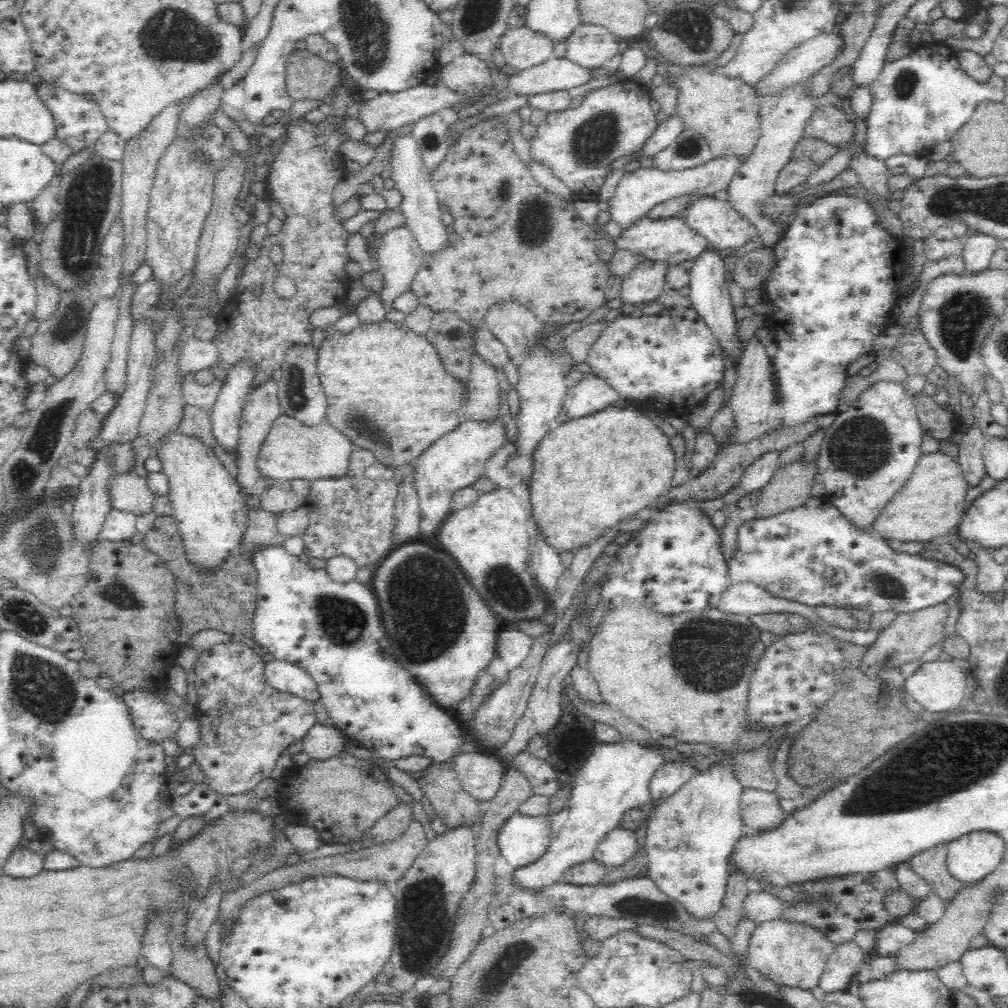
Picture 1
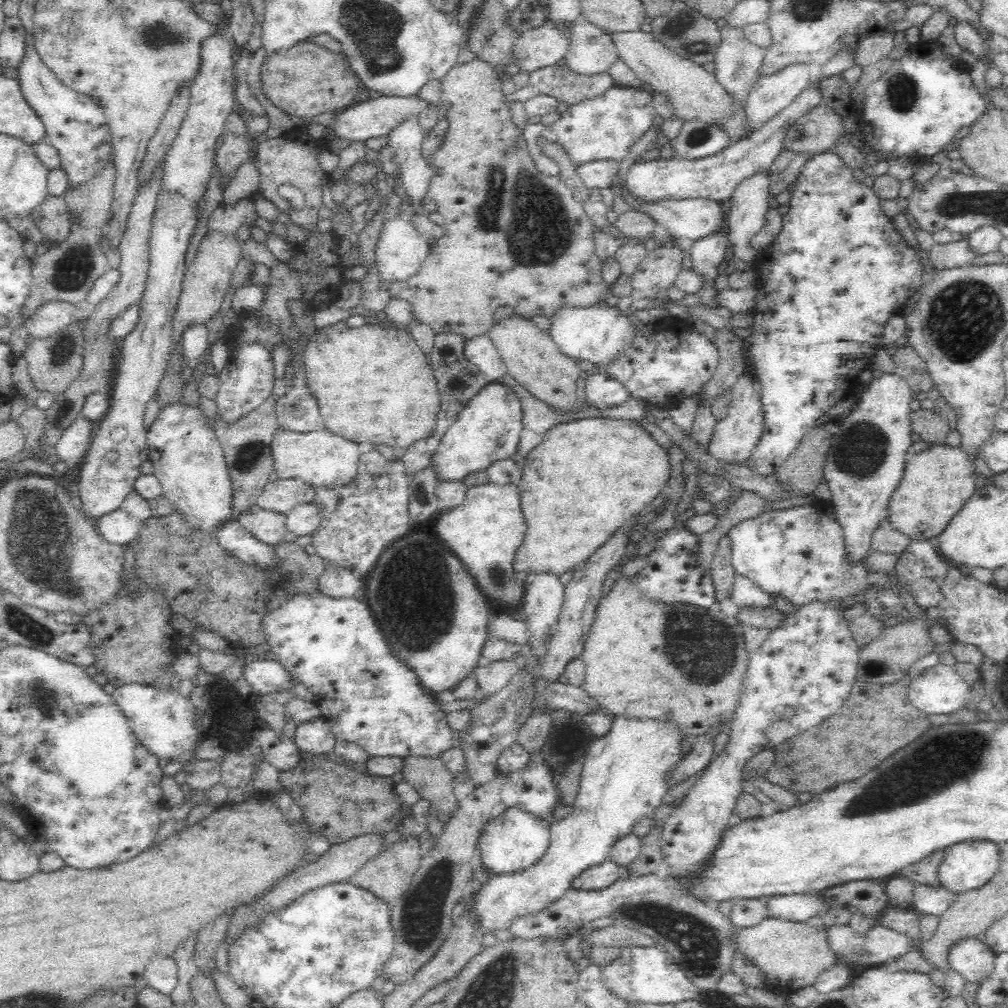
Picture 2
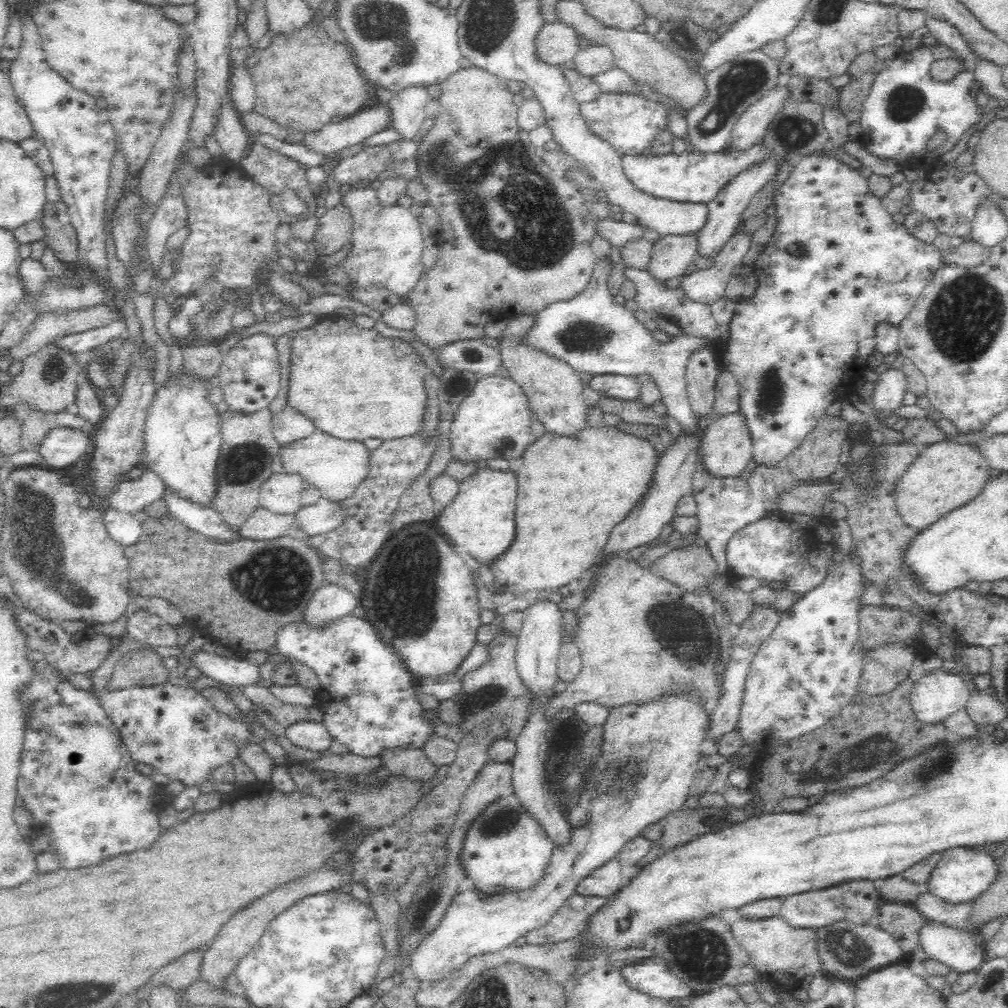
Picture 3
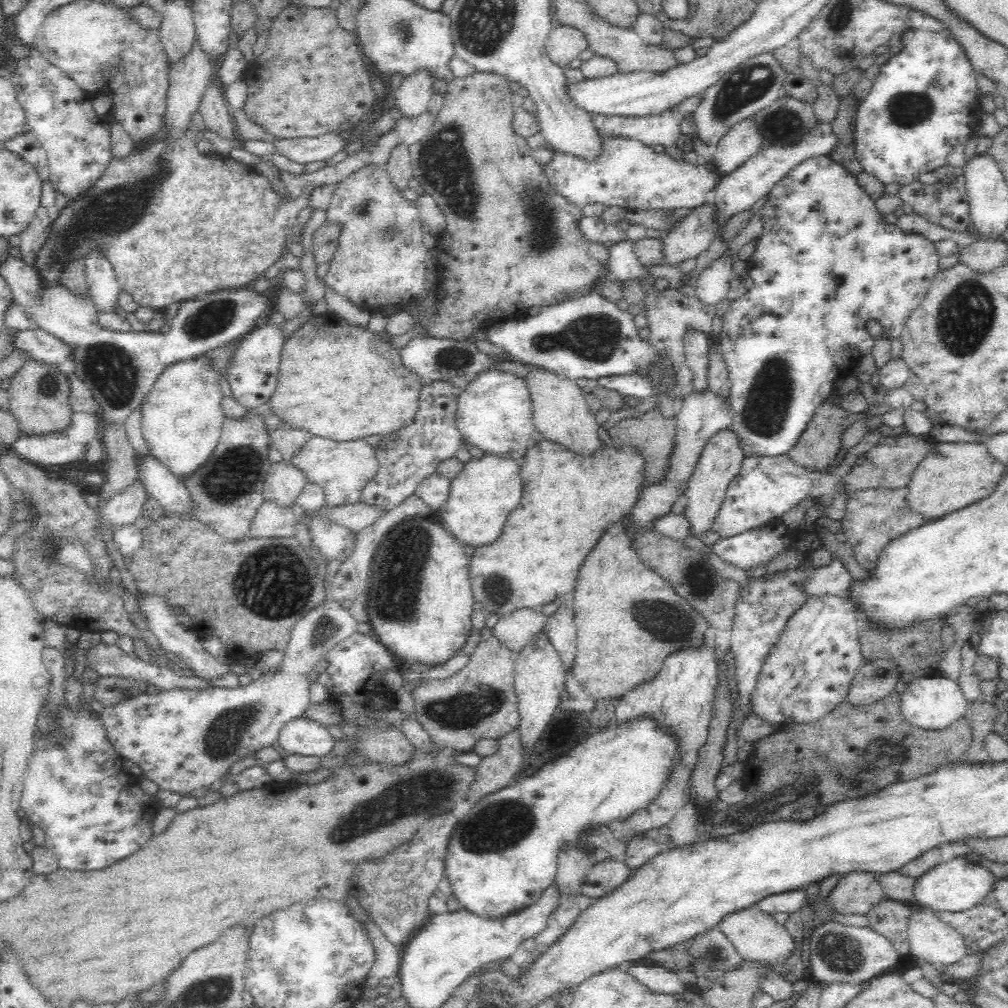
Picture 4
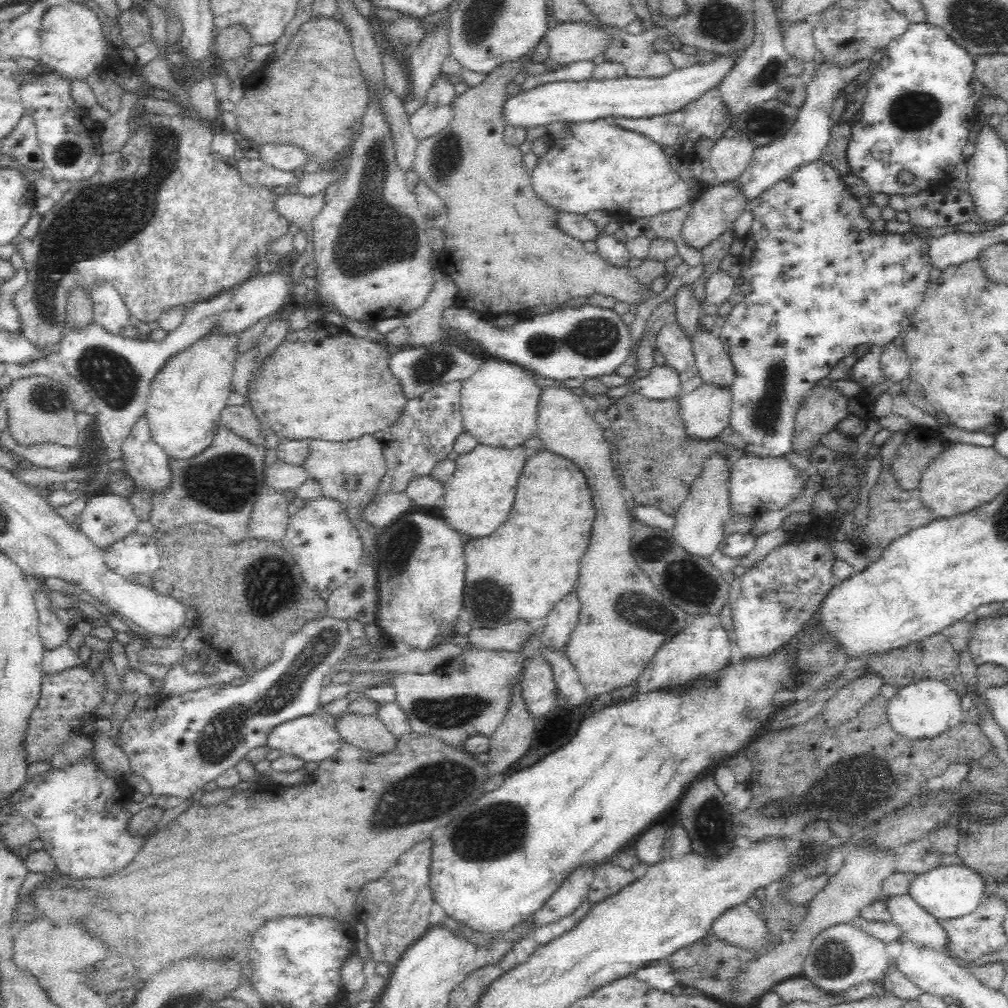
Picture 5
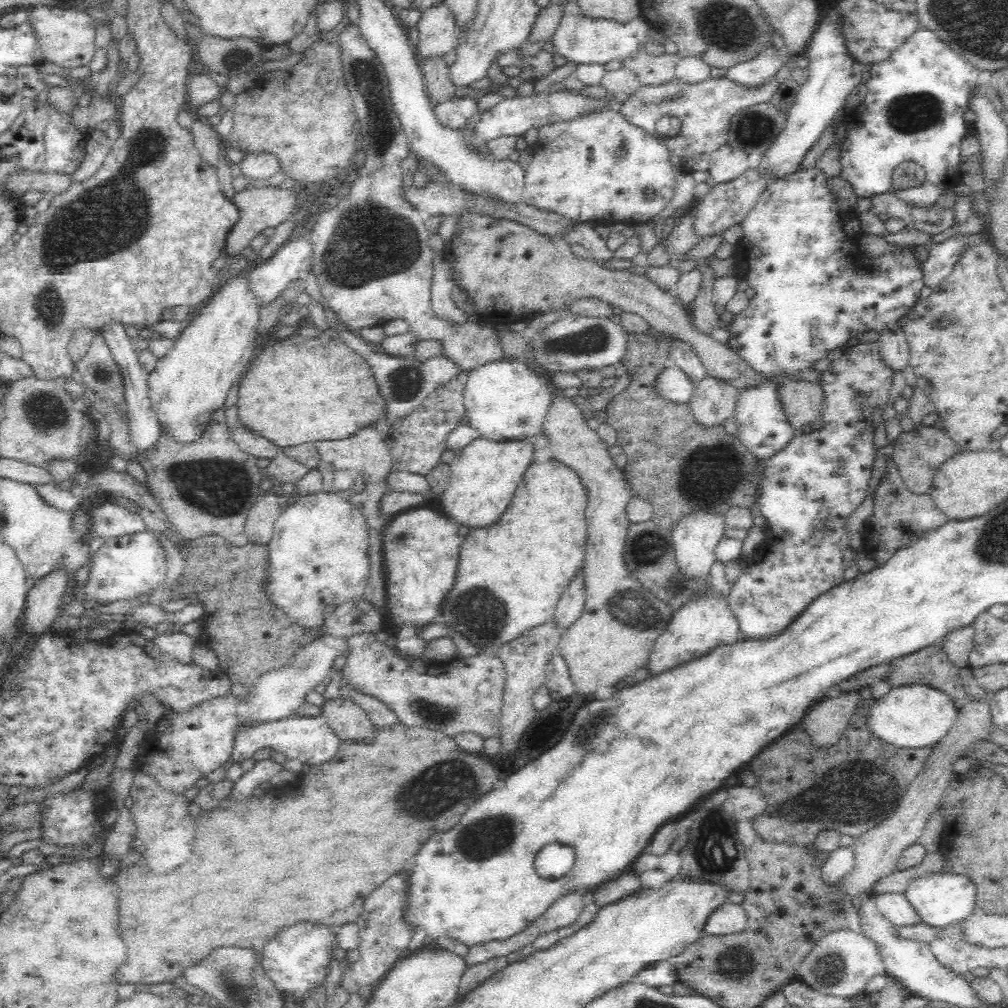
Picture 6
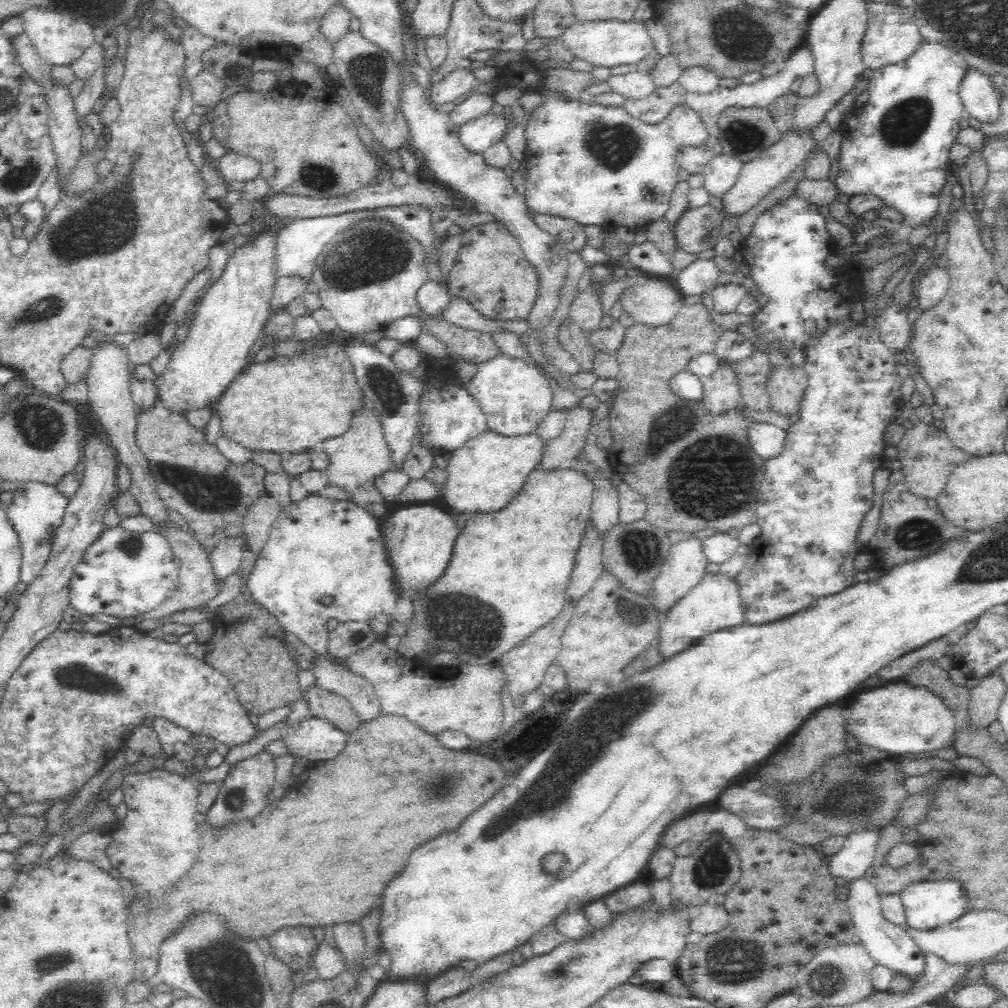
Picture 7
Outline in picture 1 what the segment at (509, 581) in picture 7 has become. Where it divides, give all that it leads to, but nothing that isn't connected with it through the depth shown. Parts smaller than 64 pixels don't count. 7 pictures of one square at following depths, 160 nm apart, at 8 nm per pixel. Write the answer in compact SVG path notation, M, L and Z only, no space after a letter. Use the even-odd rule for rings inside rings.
M619 403L577 419L570 419L548 431L548 434L538 444L538 450L534 452L535 464L533 466L535 466L535 472L532 475L530 504L532 516L536 520L538 529L548 537L548 543L556 548L558 554L570 551L576 552L578 548L587 546L600 536L602 530L609 530L610 526L614 526L619 520L628 518L643 508L651 507L664 493L670 490L675 483L675 458L677 457L674 455L674 450L668 440L670 440L669 436L666 436L662 432L662 428L658 428L656 421L650 420L647 413L634 409L621 408Z

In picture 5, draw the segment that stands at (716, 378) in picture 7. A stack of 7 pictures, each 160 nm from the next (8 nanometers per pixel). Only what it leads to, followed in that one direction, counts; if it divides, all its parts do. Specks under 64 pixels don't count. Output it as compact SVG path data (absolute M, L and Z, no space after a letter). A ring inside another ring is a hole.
M702 383L696 391L679 399L684 432L690 440L713 440L730 426L732 392L730 388Z

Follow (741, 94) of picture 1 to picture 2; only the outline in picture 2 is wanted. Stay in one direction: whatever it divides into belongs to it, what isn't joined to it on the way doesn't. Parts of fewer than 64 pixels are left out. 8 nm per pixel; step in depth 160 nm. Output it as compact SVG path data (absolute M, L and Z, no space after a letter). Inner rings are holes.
M640 31L610 33L617 48L618 57L627 64L634 76L644 81L656 92L667 96L670 106L674 108L676 118L682 122L701 120L706 125L718 127L730 143L748 138L753 126L748 123L746 104L738 101L716 77L716 73L704 70L693 60L682 58L668 50L663 44L652 38L651 33Z

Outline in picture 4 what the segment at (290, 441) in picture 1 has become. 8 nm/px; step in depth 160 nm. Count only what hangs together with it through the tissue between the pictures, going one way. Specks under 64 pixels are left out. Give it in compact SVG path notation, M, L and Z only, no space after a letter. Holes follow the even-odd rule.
M322 436L310 438L298 452L291 456L288 464L298 468L308 479L322 487L325 492L325 503L329 505L356 504L364 485L378 472L375 448L366 444L366 439L337 441L326 440Z

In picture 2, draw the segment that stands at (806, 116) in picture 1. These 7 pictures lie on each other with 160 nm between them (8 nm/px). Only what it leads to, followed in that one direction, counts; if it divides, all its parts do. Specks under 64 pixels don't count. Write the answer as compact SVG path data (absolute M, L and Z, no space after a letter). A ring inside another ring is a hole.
M760 169L753 172L750 176L744 177L732 191L727 208L727 217L729 220L729 234L727 235L729 243L734 245L734 260L744 260L754 262L758 252L750 245L750 239L766 224L766 214L768 212L768 197L770 194L770 173L768 169Z

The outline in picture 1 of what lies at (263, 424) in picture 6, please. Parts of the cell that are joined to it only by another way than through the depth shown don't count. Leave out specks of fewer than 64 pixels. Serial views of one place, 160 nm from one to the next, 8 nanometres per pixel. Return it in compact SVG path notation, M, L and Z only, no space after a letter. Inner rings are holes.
M387 318L380 322L358 326L348 335L330 332L317 349L317 372L324 392L328 396L328 422L344 432L356 446L366 448L380 460L380 465L394 471L412 466L414 461L441 436L458 428L463 420L463 403L467 386L456 373L444 370L445 366L435 346L425 336L416 334L406 322L394 322ZM352 416L362 418L364 426L372 426L374 434L358 434L352 426Z

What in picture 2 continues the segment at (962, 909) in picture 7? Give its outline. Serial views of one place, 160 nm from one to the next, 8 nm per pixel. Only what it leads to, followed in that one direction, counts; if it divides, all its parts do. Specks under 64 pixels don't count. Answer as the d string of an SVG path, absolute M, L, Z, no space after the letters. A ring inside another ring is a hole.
M966 840L943 849L941 885L956 894L981 888L998 872L1000 844L990 840Z

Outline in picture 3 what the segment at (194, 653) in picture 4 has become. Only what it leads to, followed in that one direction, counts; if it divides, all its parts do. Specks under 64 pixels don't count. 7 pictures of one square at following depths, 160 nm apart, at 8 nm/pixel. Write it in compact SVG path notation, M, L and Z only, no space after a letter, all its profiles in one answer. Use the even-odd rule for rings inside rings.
M205 648L199 650L197 654L191 658L191 662L193 666L195 666L192 670L195 669L199 676L203 678L210 676L210 678L228 686L241 687L267 684L267 682L262 679L262 674L260 674L260 664L252 664L252 662L245 660L243 656L234 659L229 655L214 653Z

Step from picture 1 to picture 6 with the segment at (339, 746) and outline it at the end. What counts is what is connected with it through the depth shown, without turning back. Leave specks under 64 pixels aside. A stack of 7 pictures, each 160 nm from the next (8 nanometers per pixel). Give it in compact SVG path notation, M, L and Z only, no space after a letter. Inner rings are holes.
M320 714L315 717L296 716L296 718L285 718L276 722L260 722L250 726L248 730L240 732L236 736L236 746L234 746L233 762L244 762L252 758L256 751L264 748L276 749L281 752L287 759L300 759L300 762L308 765L319 765L328 762L338 750L341 740L336 733L328 726L324 715Z

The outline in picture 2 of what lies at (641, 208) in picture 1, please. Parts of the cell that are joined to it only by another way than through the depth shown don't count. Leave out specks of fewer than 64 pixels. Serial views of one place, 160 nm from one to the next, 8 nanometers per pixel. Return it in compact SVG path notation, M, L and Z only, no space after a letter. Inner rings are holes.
M854 41L841 46L834 51L821 65L815 67L814 78L809 85L796 96L796 98L777 112L770 120L751 133L748 138L742 138L738 142L730 143L714 156L707 156L698 160L680 160L676 158L658 158L656 160L644 161L638 159L630 166L622 191L639 204L654 204L660 200L682 200L682 199L712 199L726 201L730 198L733 188L744 177L750 176L760 169L768 169L773 160L784 149L784 137L789 127L798 118L802 118L806 112L822 104L822 91L820 91L820 80L834 75L841 75L844 70L856 65L856 50L859 44Z

